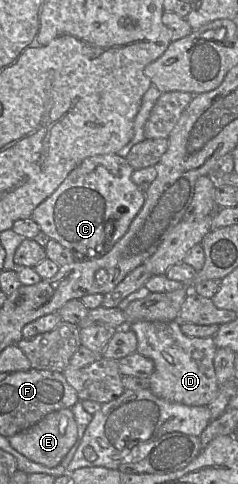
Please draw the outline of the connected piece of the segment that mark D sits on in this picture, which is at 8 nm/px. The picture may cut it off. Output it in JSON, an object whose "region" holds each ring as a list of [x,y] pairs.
{"region":[[[178,320],[171,322],[139,321],[127,325],[137,337],[136,352],[154,363],[149,390],[159,398],[189,406],[208,406],[219,394],[214,357],[217,351],[212,337],[185,335]]]}

